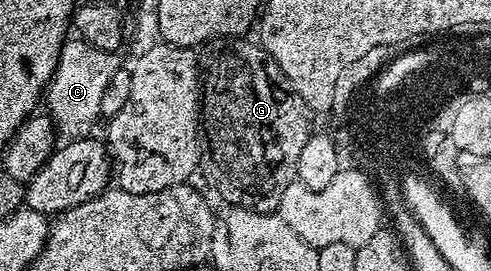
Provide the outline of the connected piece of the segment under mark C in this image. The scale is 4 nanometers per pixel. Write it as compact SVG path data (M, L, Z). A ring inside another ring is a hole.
M68 39L61 46L60 60L52 80L43 95L44 105L54 122L57 132L68 139L88 137L93 126L100 121L100 99L111 76L121 68L120 55L114 51L97 49L84 39Z

